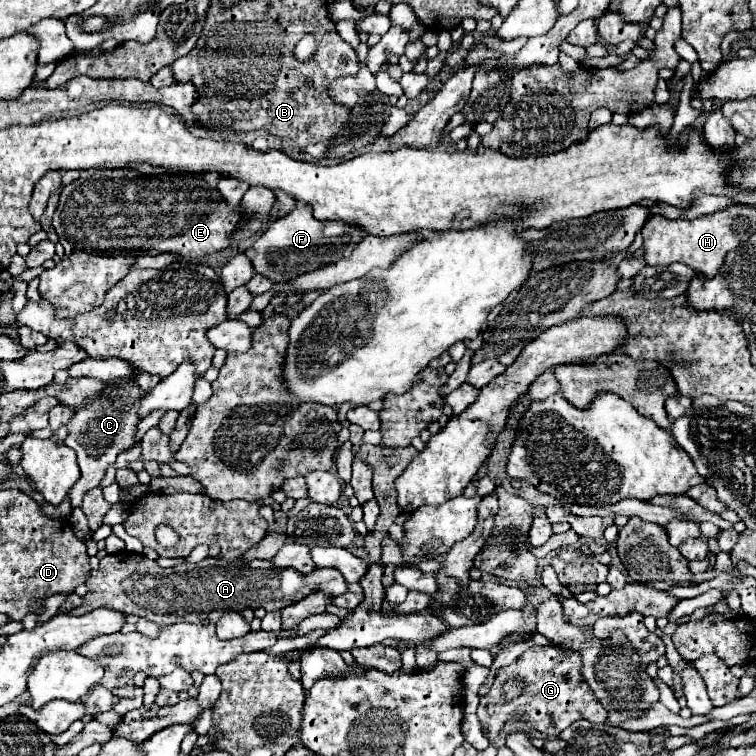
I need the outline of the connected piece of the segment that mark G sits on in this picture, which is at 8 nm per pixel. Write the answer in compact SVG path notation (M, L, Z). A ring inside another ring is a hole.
M533 647L525 651L511 665L501 667L493 679L493 685L487 695L481 697L477 717L483 725L483 733L493 739L497 737L505 725L513 721L527 721L531 729L541 731L549 737L557 737L565 727L569 727L577 719L587 719L591 723L599 723L599 701L595 699L589 685L585 685L579 671L581 659L559 647ZM507 681L521 681L521 695L509 703L501 703L501 685Z

